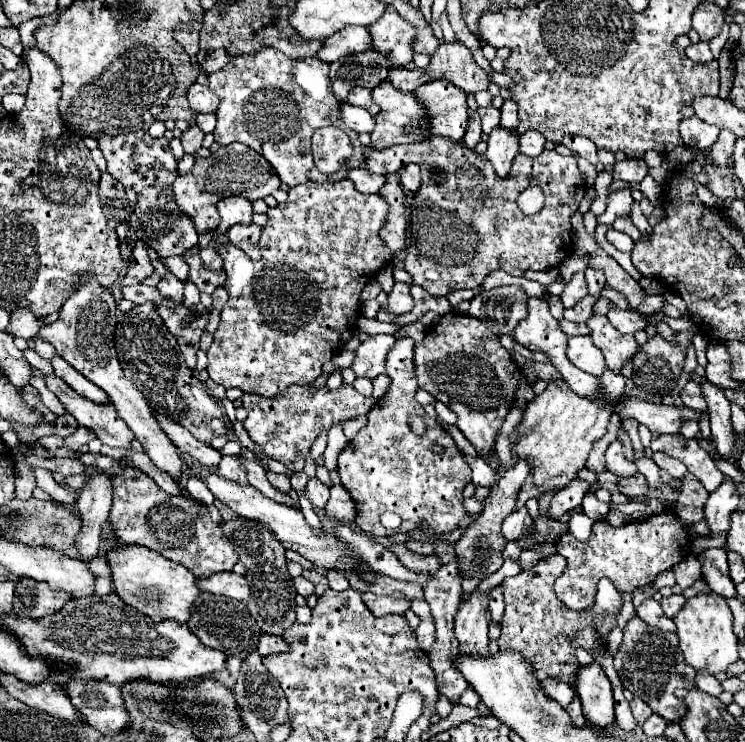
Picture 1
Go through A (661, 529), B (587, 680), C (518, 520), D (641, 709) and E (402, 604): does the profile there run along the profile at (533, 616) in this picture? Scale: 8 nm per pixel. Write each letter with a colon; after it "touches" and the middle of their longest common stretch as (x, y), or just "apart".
A: touches (595, 592)
B: touches (575, 674)
C: apart
D: apart
E: apart

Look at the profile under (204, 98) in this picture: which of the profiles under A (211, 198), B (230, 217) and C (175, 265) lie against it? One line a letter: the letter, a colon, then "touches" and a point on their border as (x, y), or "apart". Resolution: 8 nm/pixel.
A: apart
B: apart
C: apart

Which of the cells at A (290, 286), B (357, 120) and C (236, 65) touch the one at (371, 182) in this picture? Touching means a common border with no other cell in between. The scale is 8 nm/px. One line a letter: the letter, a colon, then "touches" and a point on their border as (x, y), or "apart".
A: touches (358, 189)
B: apart
C: touches (352, 169)

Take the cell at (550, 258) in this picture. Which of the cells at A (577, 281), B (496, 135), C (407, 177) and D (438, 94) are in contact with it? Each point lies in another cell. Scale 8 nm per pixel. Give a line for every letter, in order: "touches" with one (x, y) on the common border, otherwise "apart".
A: apart
B: touches (495, 170)
C: touches (420, 174)
D: touches (446, 137)

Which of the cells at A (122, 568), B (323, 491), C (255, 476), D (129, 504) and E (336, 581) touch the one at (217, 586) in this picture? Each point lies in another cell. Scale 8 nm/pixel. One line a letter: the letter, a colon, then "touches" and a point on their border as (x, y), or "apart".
A: touches (196, 585)
B: apart
C: apart
D: touches (214, 573)
E: apart

